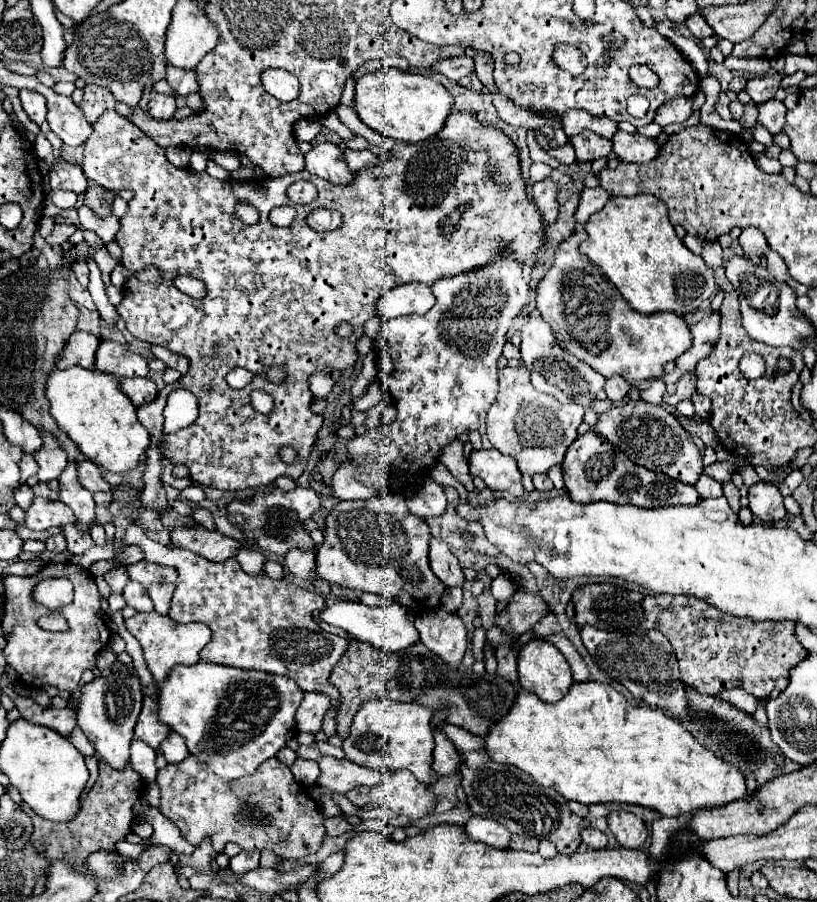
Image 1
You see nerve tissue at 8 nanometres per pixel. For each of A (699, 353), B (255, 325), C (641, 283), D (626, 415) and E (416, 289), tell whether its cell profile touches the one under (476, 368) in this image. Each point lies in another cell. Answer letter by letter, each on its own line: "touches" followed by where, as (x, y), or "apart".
A: apart
B: touches (479, 268)
C: apart
D: apart
E: touches (416, 315)

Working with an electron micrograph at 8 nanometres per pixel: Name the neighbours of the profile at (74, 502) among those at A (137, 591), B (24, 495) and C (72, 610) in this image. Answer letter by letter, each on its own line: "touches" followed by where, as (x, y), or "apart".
A: apart
B: apart
C: apart

